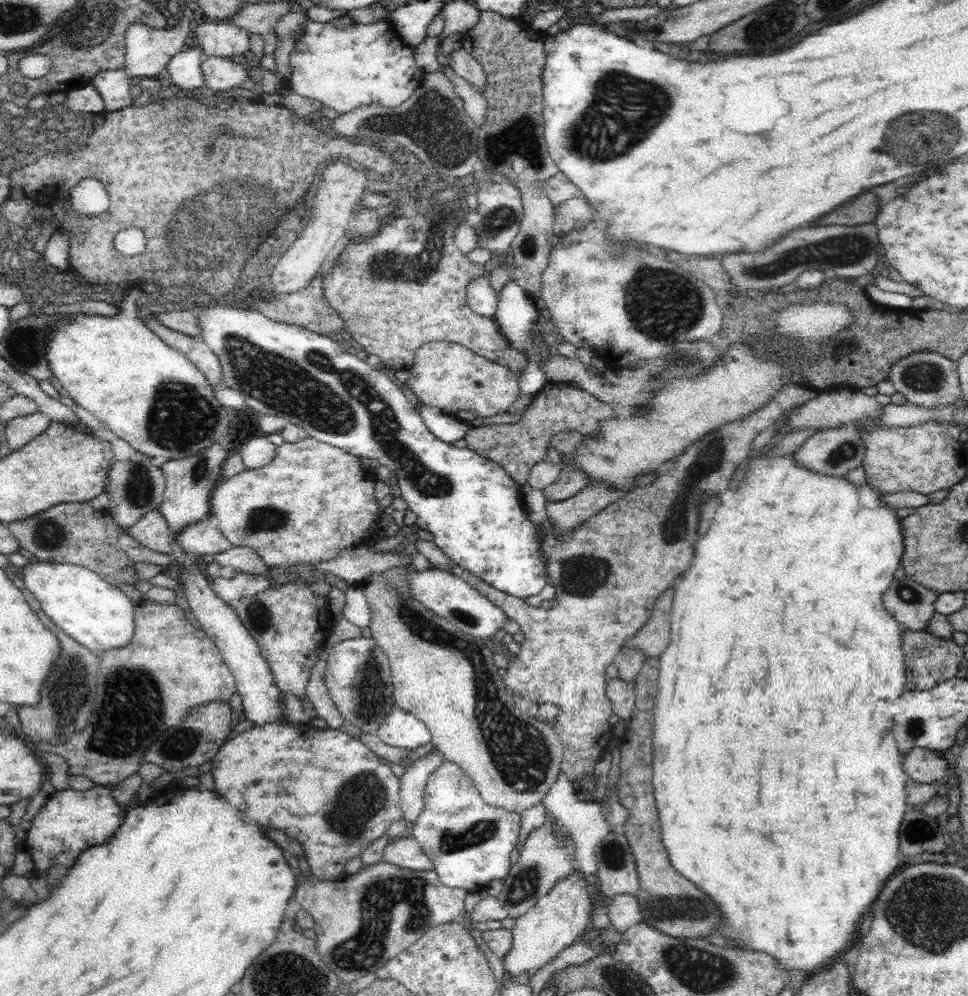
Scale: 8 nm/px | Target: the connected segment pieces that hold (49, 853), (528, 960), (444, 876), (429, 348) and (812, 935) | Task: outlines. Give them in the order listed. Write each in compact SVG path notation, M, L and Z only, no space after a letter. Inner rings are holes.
M94 785L85 791L66 789L56 791L30 820L26 829L26 848L33 861L31 874L46 876L52 866L71 865L83 849L109 841L122 822L123 807L112 797L110 787Z
M574 868L546 896L539 898L528 912L516 919L511 928L511 946L502 958L505 976L510 976L511 980L524 973L532 976L544 966L550 966L565 948L578 940L581 932L591 923L592 902L595 900L586 877L578 868Z
M453 762L445 763L428 777L424 806L409 835L418 841L443 885L482 892L489 883L504 878L512 867L510 855L518 844L521 813L486 804L470 776Z
M430 341L423 344L415 352L414 364L408 369L410 372L408 384L411 392L424 404L439 408L447 415L451 415L460 421L474 420L474 418L484 418L485 416L496 416L504 414L510 408L519 395L519 379L508 368L486 357L478 356L458 343L444 341Z
M796 453L786 455L786 458L774 458L774 460L760 460L754 458L750 464L748 478L742 481L742 486L738 492L726 490L722 495L722 504L715 513L714 520L711 521L710 528L706 535L699 538L694 544L694 558L691 566L683 573L680 581L674 585L675 595L671 604L671 640L666 646L666 650L659 656L659 681L655 694L655 706L653 707L653 738L652 738L652 767L653 777L651 780L654 791L654 804L658 811L658 825L661 828L662 845L669 856L670 864L677 869L678 873L686 877L690 882L697 885L710 900L716 902L717 907L724 916L724 923L720 926L720 934L726 939L727 945L732 948L749 949L759 953L769 953L777 965L782 970L789 970L791 977L795 970L800 970L806 977L812 978L824 969L830 969L840 955L860 940L859 920L870 912L873 904L878 898L878 892L883 889L885 882L896 873L896 868L903 858L899 852L899 830L904 818L906 807L908 806L906 794L906 780L908 779L902 767L902 755L898 750L894 736L894 702L904 692L906 686L905 658L902 648L902 637L904 629L884 608L882 594L892 582L892 574L901 562L904 548L902 544L901 520L896 518L895 510L890 509L882 501L880 490L868 486L854 488L848 483L845 477L829 477L814 473L804 466L796 463Z

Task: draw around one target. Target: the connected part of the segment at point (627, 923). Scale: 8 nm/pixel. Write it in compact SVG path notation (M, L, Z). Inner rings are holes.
M619 894L605 903L609 924L622 936L631 926L641 921L641 912L637 897Z

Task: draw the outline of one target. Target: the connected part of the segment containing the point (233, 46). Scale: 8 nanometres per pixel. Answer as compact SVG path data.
M205 21L200 26L194 26L191 40L203 49L204 57L234 57L251 52L251 36L242 28L225 23L224 21Z

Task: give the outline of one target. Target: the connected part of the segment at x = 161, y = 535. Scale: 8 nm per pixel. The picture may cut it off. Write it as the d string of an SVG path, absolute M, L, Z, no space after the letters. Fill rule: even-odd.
M159 509L144 514L124 532L134 537L142 546L162 554L164 557L171 553L170 527Z

